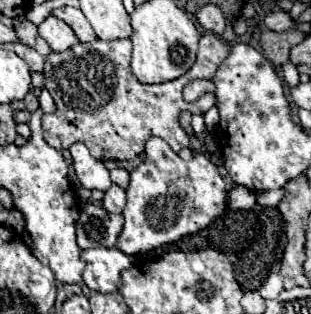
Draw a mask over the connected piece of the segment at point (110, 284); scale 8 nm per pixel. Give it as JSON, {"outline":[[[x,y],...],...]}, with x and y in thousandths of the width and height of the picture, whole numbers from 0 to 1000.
{"outline":[[[309,787],[264,799],[264,825],[277,831],[270,857],[270,901],[289,927],[315,933],[360,933],[386,908],[386,863],[424,850],[424,831],[412,812],[399,812],[386,793],[360,787]]]}

